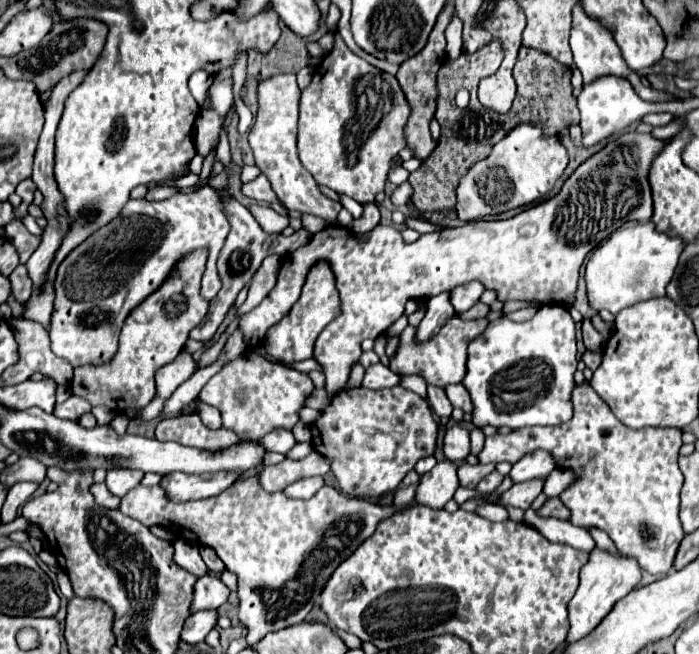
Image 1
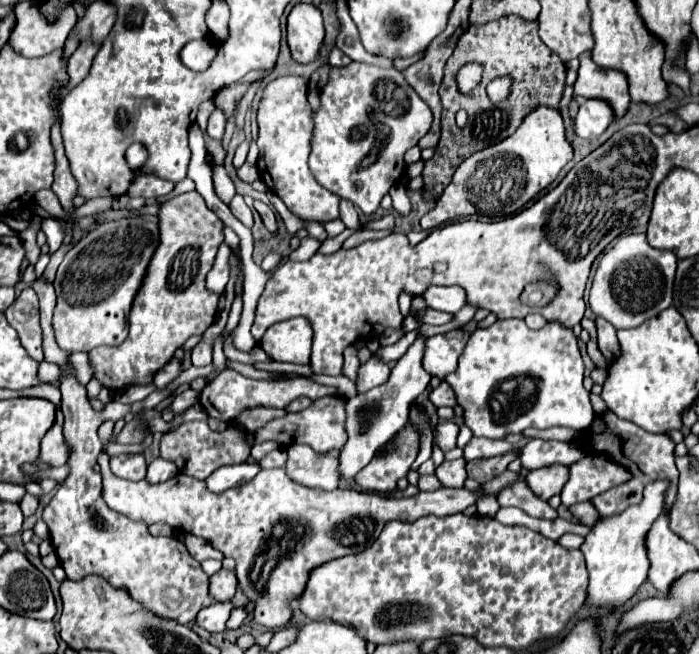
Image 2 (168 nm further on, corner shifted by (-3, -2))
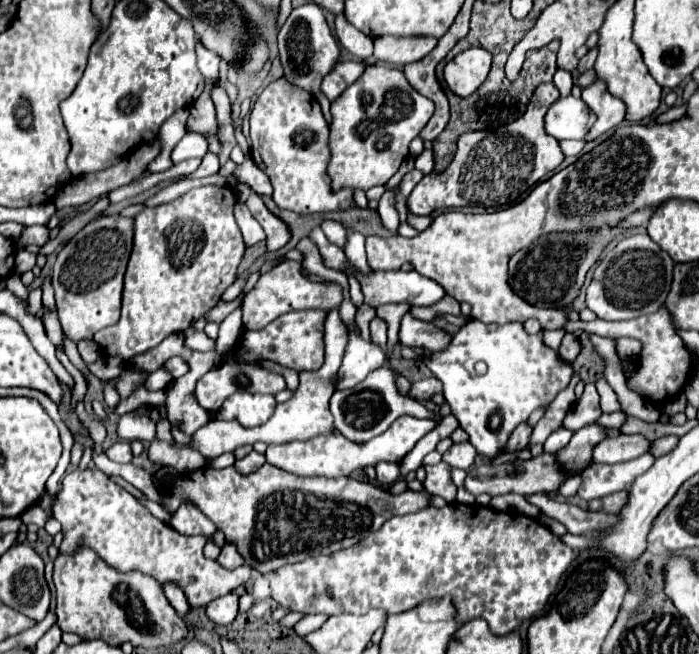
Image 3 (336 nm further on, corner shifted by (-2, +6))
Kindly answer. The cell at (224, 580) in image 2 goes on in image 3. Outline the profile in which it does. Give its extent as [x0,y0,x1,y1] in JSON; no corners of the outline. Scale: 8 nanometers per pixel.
[218,542,244,570]

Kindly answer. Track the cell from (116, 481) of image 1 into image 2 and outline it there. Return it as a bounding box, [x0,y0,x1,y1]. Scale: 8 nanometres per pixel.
[111,454,147,480]

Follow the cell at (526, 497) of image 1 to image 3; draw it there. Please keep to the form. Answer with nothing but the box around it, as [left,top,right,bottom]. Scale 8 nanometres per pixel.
[558,422,606,470]

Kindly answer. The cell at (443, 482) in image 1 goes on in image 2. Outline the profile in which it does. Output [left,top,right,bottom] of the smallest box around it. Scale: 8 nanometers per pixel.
[435,460,467,488]

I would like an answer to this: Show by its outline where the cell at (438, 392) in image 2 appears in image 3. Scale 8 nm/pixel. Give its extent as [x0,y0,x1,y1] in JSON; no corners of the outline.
[408,378,442,400]

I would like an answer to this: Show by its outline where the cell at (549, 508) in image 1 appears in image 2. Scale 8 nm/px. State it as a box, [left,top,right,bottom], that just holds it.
[569,502,599,526]

